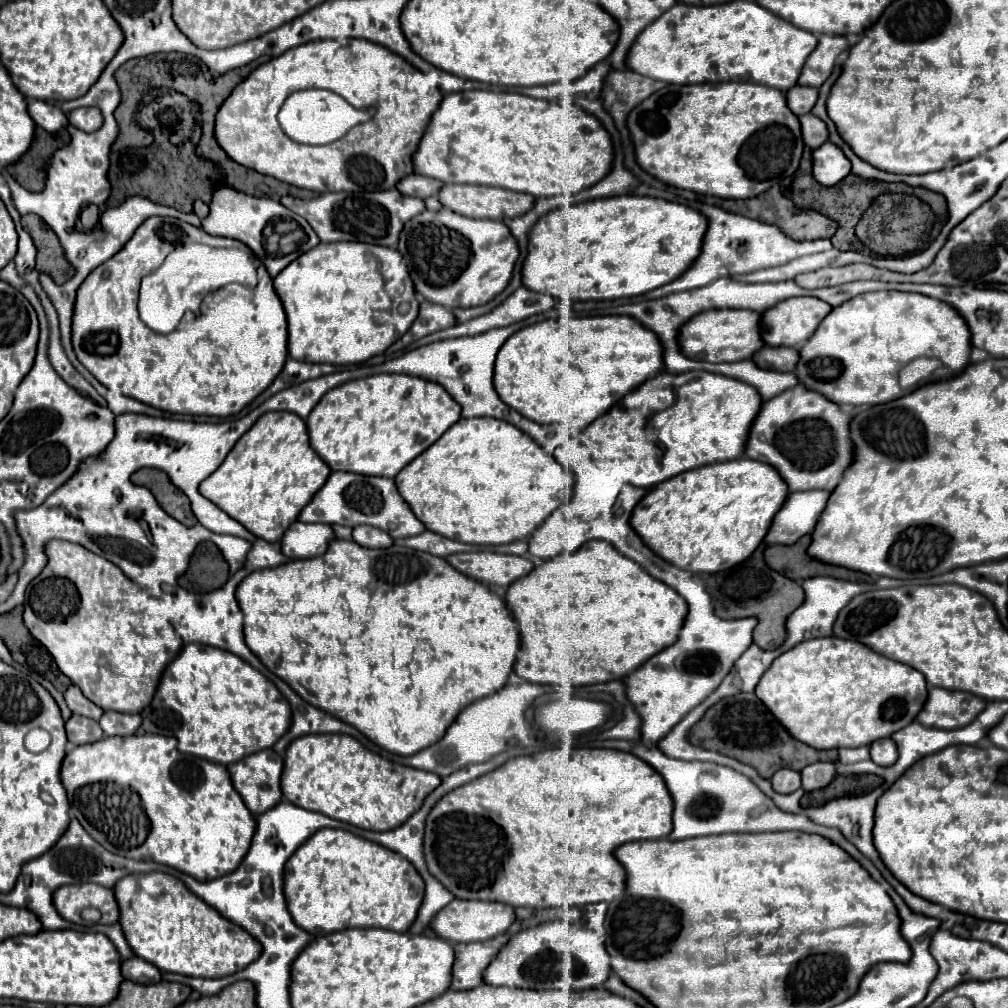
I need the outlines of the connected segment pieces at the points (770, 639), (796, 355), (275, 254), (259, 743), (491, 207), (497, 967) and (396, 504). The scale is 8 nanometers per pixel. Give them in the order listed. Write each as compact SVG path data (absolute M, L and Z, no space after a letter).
M764 544L740 566L720 574L712 574L712 578L704 578L708 584L708 592L714 598L716 614L720 618L756 616L758 626L754 630L754 642L762 650L774 650L782 646L782 642L786 640L786 620L804 602L804 590L798 584L794 584L794 580L768 568L768 564L764 562Z
M764 346L752 358L760 368L766 370L780 370L780 372L794 372L800 360L800 352L796 348L774 348Z
M218 188L210 202L210 214L202 220L202 228L212 236L226 236L244 242L266 266L272 278L278 276L292 260L296 260L306 250L320 244L320 238L312 226L298 214L290 212L286 206L272 198L256 198L234 188Z
M184 644L162 674L152 704L142 710L146 732L174 736L180 752L224 766L272 748L288 732L288 724L290 704L262 672L232 652L204 644Z
M446 184L440 190L442 206L468 216L468 218L488 218L488 220L506 220L522 216L532 210L536 202L530 194L520 194L508 188L490 188L490 186L472 186L472 184Z
M554 920L528 928L510 938L508 946L498 952L484 980L492 986L518 986L518 988L566 988L566 990L584 990L598 988L610 976L610 960L604 948L604 936L596 930L574 926L566 920Z
M332 472L326 484L316 492L312 502L300 512L298 520L344 524L350 528L358 524L370 524L386 530L394 540L416 536L426 530L426 526L412 514L408 502L400 496L394 480L384 480L384 476L356 476L354 472Z

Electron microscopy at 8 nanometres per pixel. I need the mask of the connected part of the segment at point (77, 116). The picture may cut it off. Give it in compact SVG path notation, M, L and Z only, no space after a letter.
M78 108L68 114L68 120L72 126L84 130L84 132L96 132L100 124L104 124L104 116L100 116L98 108Z

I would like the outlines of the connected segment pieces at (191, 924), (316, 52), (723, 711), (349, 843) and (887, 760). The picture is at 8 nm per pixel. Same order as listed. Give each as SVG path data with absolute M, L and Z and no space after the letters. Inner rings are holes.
M164 872L130 874L116 884L114 894L120 904L120 924L134 954L146 962L152 962L162 972L176 972L176 974L202 976L202 978L222 978L244 970L248 964L260 958L262 944L254 940L254 936L250 936L238 924L230 922L210 904L200 900L196 894L192 894L186 888L186 884L172 874Z
M316 40L290 48L282 56L258 66L244 82L240 82L232 90L232 94L220 106L214 130L218 144L234 162L252 168L260 174L274 176L280 182L314 192L378 192L392 190L396 188L400 178L414 174L412 156L418 150L420 140L432 120L432 112L436 112L442 98L444 94L440 94L436 84L432 86L418 68L412 68L412 64L408 64L402 56L388 52L388 48L380 48L378 44L372 44L368 40L350 40L346 44L338 40ZM306 88L332 90L356 108L376 106L378 110L374 118L366 124L366 128L350 130L342 140L336 140L326 146L296 144L276 124L276 114L288 94Z
M736 694L714 704L704 718L692 728L690 740L696 746L722 752L758 770L762 778L772 778L780 768L802 770L814 762L836 762L838 750L814 750L812 746L796 740L790 732L770 714L756 694Z
M324 828L286 862L284 894L294 922L312 936L360 926L408 932L424 900L424 880L404 856L348 830Z
M892 738L876 740L870 746L870 756L878 766L892 766L898 760L898 746Z

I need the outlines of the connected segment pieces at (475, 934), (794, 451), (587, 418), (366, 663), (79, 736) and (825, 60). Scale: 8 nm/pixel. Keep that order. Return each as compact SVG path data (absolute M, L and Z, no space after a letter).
M456 898L436 914L436 918L432 922L432 930L452 944L456 944L456 942L480 942L480 940L490 940L492 936L508 932L508 928L512 926L514 920L516 920L516 912L508 904Z
M800 382L796 388L788 388L788 392L764 402L758 414L744 456L774 466L790 492L816 488L832 492L848 470L848 464L852 464L852 438L848 436L852 414L842 412L838 404L804 388Z
M575 314L579 318L550 318L550 320L542 320L538 324L532 324L532 326L526 326L522 330L518 330L516 334L512 334L506 344L500 348L498 352L498 358L496 358L496 370L494 370L494 386L496 386L496 392L498 396L508 404L512 406L514 410L518 410L522 416L538 422L538 424L564 424L568 426L570 430L576 430L576 432L582 432L584 428L588 428L588 424L592 424L592 420L596 420L596 416L602 416L604 412L608 412L608 408L612 408L612 404L620 402L628 392L632 392L632 388L638 388L640 384L644 384L644 380L650 380L652 376L658 376L660 370L664 368L664 358L662 358L662 344L660 344L660 338L644 328L638 320L630 318L627 315L601 315L581 317Z
M336 538L330 542L326 554L322 556L308 560L292 560L278 568L266 568L248 574L236 588L236 600L244 614L244 640L270 672L274 672L292 688L296 688L296 692L306 702L358 728L374 744L400 756L410 756L436 744L436 740L444 736L444 732L458 716L458 712L462 712L472 702L502 690L502 686L508 684L508 676L512 674L514 662L518 660L520 654L520 634L516 628L516 620L502 596L492 592L486 584L480 584L478 580L472 580L470 576L464 576L462 572L450 568L446 558L396 544L384 550L372 550L356 544L354 540Z
M72 716L66 722L66 732L68 732L68 742L78 746L78 744L90 744L96 740L102 740L104 732L96 720L88 720L86 716Z
M820 36L816 50L808 56L798 84L820 88L834 70L840 52L848 50L848 40L844 36Z

